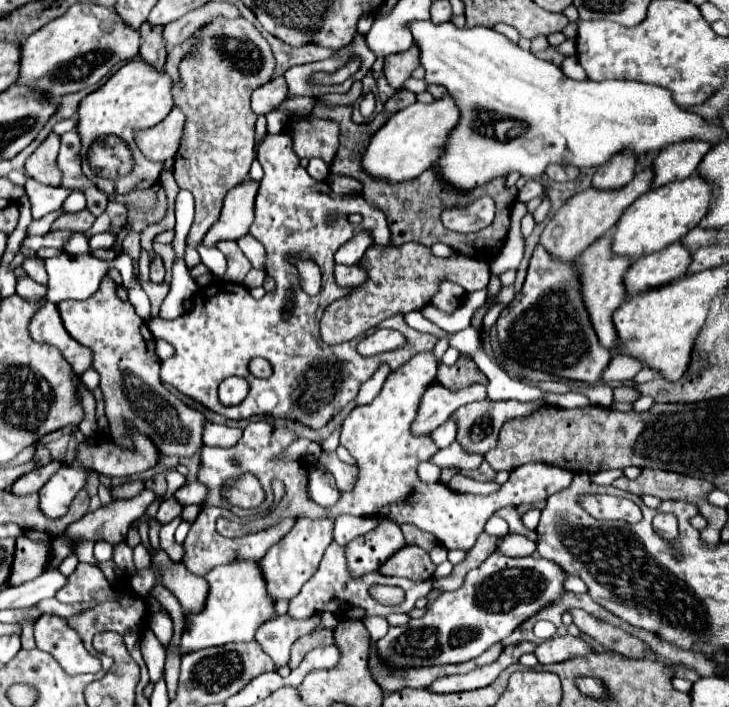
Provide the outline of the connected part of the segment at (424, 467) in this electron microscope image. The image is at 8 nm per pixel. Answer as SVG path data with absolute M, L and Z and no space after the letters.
M428 461L421 462L417 468L420 480L425 483L434 483L440 481L441 469Z

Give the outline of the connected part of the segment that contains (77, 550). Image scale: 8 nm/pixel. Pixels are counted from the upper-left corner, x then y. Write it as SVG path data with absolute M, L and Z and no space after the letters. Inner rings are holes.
M81 538L74 540L74 555L78 556L80 562L88 562L88 564L98 564L92 556L92 544L90 542L84 542Z

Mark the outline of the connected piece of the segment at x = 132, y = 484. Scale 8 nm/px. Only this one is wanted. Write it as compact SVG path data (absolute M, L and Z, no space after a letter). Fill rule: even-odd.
M128 480L128 482L120 484L120 486L114 486L114 488L112 488L112 496L114 496L114 498L132 498L132 496L136 496L142 488L144 488L144 482L140 482L140 480Z

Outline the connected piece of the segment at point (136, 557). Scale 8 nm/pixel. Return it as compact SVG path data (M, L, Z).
M139 544L136 546L136 548L133 549L133 560L137 570L149 567L151 556L143 544Z

